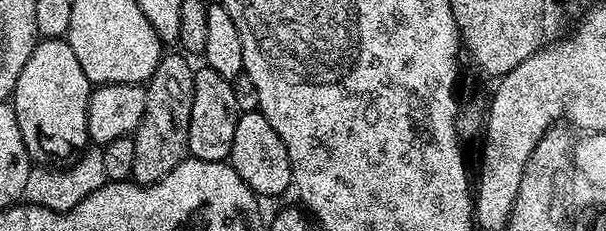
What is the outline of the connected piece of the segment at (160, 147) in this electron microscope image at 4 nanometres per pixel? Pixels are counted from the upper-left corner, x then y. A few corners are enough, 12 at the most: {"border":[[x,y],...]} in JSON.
{"border":[[162,54],[132,136],[134,183],[187,157],[194,68]]}

